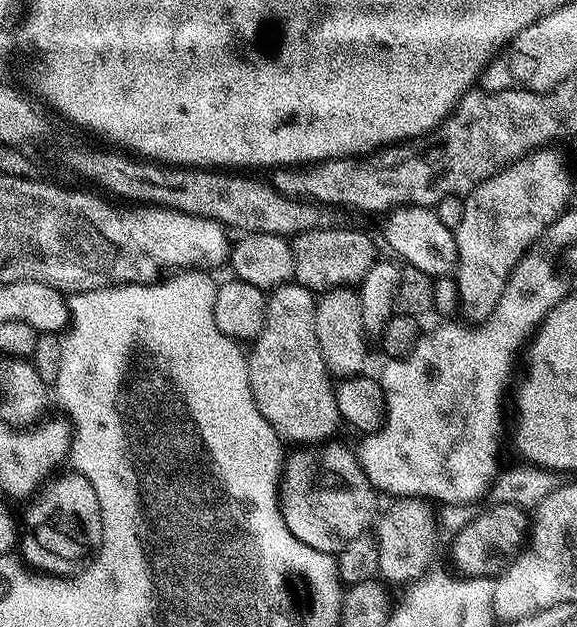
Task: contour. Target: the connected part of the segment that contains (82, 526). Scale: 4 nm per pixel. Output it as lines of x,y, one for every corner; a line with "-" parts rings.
66,472
44,481
38,492
30,498
31,506
27,509
27,525
33,532
52,533
55,536
27,537
21,541
22,560
43,575
74,574
99,548
103,538
101,507
97,503
97,491
93,491
93,483
89,483
85,475

